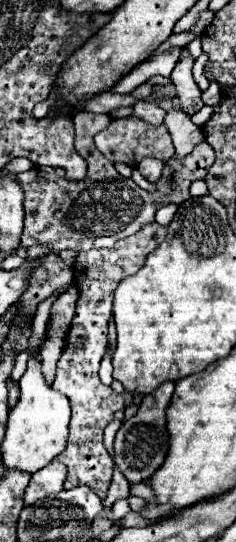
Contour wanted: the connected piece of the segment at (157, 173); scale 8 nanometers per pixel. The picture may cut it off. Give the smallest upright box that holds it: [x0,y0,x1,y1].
[138,158,164,182]

